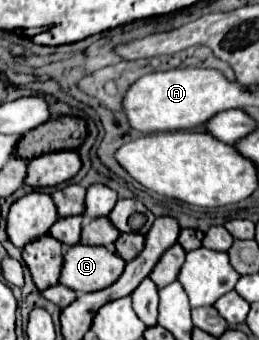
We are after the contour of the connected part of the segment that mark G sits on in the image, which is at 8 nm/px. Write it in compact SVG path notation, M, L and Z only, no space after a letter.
M72 246L64 256L60 282L74 292L96 292L114 284L126 262L102 246Z

